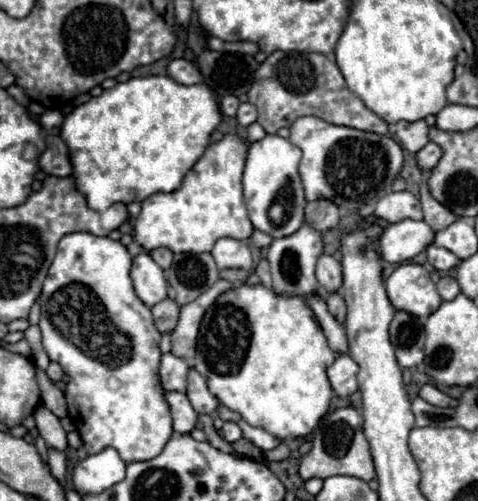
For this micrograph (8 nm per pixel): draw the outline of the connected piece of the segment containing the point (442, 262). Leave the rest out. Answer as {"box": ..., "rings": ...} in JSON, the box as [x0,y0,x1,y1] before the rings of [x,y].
{"box":[427,244,459,272],"rings":[[[431,244],[427,248],[427,258],[429,258],[429,264],[439,272],[449,272],[451,268],[455,268],[459,264],[459,258],[453,252],[439,248],[435,244]]]}

